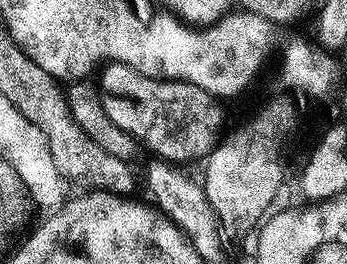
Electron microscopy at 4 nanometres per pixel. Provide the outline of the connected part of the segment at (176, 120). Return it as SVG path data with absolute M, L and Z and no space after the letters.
M118 63L108 64L98 77L105 115L109 115L121 131L133 135L142 148L144 145L149 152L156 153L156 158L168 163L195 161L198 157L206 159L220 142L224 132L223 105L208 91L187 82L147 78L136 69Z

